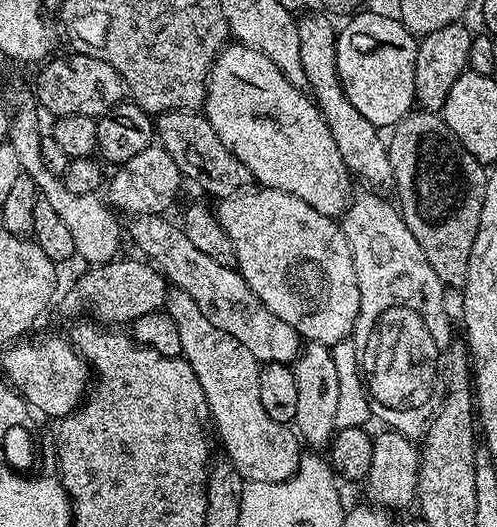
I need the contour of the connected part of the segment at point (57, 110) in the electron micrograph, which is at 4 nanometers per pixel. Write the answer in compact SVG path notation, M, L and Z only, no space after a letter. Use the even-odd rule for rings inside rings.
M73 53L70 56L49 59L36 78L35 99L44 112L48 111L56 118L68 114L84 114L97 118L125 99L125 84L119 72L113 70L108 62L92 58L91 55Z

